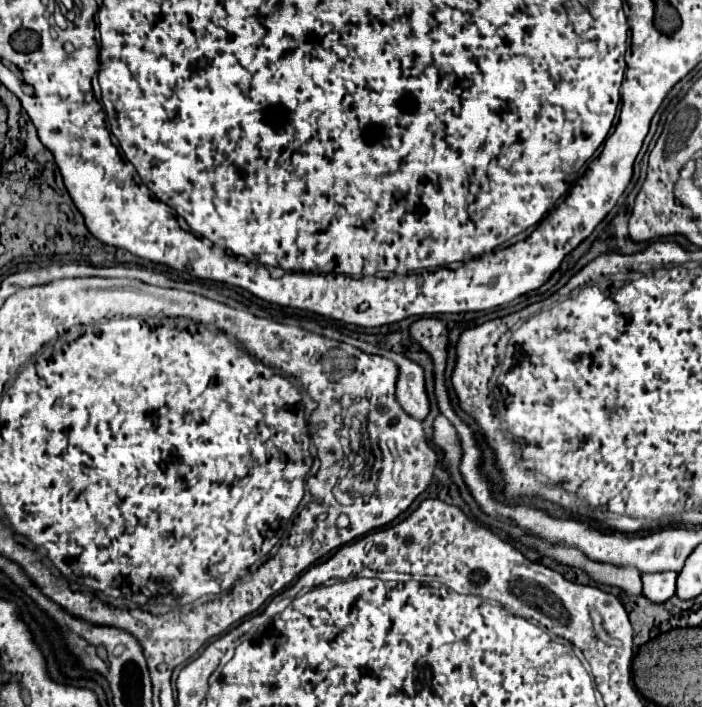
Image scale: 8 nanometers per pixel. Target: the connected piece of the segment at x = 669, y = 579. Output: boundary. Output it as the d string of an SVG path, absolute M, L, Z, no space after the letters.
M654 572L642 574L642 594L652 602L666 602L676 592L676 572Z

